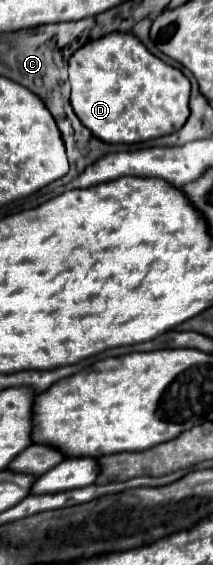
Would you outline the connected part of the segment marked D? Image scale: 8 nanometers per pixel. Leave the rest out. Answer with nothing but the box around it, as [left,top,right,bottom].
[69,33,189,143]

